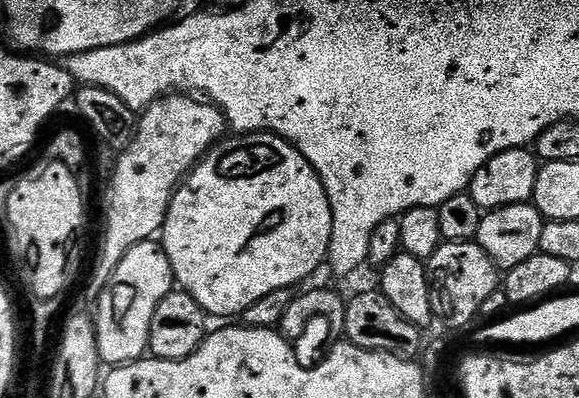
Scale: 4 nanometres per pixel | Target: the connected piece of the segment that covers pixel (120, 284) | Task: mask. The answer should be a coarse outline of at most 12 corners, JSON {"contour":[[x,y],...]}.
{"contour":[[157,240],[120,259],[96,298],[98,356],[143,360],[175,285]]}

